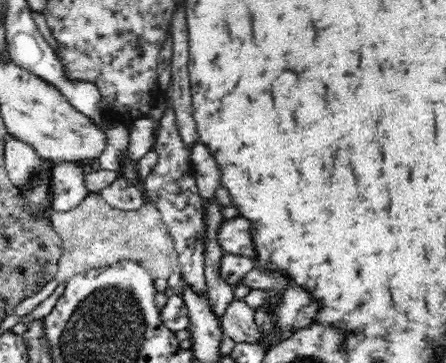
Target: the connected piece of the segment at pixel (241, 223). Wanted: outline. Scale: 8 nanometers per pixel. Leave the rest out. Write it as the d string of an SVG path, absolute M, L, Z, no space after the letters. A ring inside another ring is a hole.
M244 217L224 219L217 230L217 243L230 254L255 258L251 222Z

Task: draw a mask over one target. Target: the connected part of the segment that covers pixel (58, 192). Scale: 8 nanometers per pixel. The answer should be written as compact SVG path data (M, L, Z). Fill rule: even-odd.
M52 162L49 171L51 188L51 205L53 212L66 212L88 196L88 189L84 187L84 169L75 162Z

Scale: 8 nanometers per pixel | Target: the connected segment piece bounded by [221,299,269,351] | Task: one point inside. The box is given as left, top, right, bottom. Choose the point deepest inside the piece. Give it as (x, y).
(238, 322)

